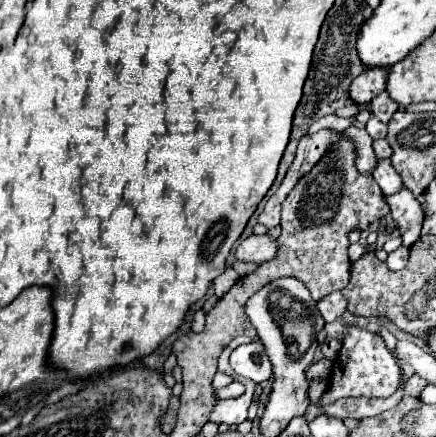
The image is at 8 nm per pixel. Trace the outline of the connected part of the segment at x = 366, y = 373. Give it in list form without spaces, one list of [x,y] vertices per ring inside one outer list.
[[[348,326],[346,336],[344,336],[344,346],[342,346],[338,358],[334,360],[330,386],[320,400],[320,406],[324,408],[326,404],[340,400],[340,398],[348,398],[348,396],[388,398],[398,390],[400,380],[402,380],[402,372],[400,372],[392,352],[386,348],[384,338],[380,334],[370,334],[356,326]]]

